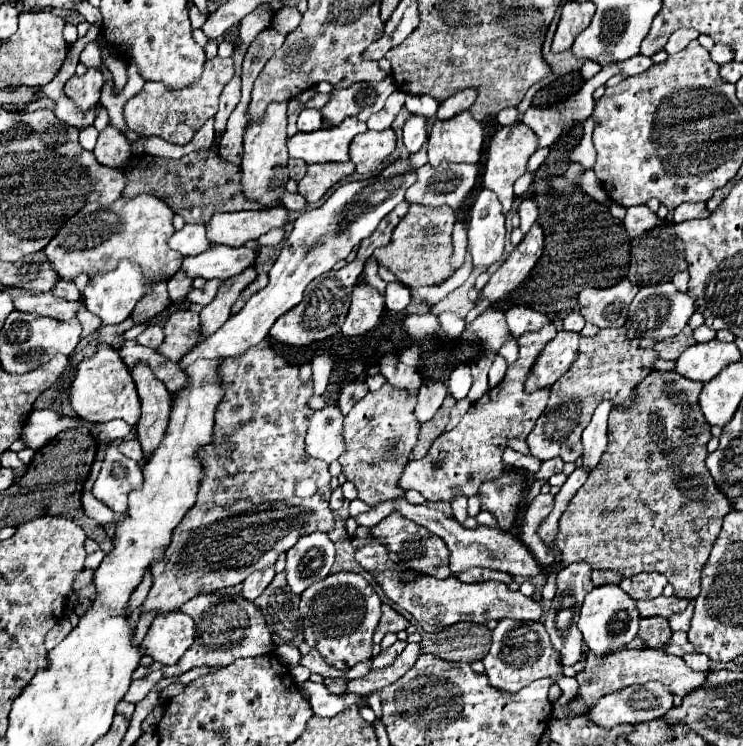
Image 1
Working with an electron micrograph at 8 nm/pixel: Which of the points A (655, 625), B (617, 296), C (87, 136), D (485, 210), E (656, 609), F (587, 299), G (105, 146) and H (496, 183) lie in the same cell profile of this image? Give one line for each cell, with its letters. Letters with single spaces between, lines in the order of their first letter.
A
B F
C
D
E
G
H

